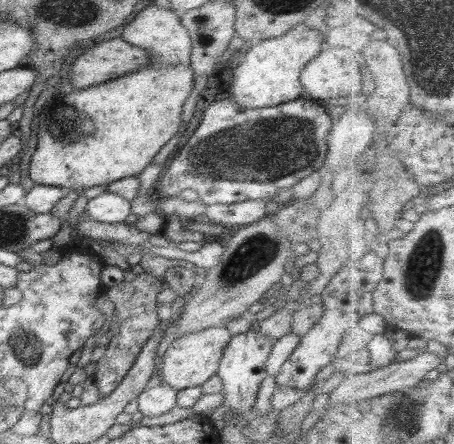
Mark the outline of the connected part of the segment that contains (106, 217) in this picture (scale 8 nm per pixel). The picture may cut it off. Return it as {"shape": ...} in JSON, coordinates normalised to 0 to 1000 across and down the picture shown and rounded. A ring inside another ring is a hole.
{"shape":[[[240,430],[198,448],[189,477],[200,495],[236,505],[275,500],[291,482],[286,455]]]}

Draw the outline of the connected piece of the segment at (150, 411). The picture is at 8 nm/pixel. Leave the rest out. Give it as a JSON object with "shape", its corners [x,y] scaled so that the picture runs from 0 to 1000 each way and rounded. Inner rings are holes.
{"shape":[[[361,860],[335,865],[304,890],[302,905],[315,937],[352,937],[390,912],[390,878]]]}

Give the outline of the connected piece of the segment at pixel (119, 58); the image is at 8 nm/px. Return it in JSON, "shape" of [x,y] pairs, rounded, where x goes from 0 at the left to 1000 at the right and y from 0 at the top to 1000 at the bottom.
{"shape":[[[247,77],[172,126],[150,162],[150,182],[165,198],[187,200],[304,158],[326,135],[330,122],[322,113]]]}

